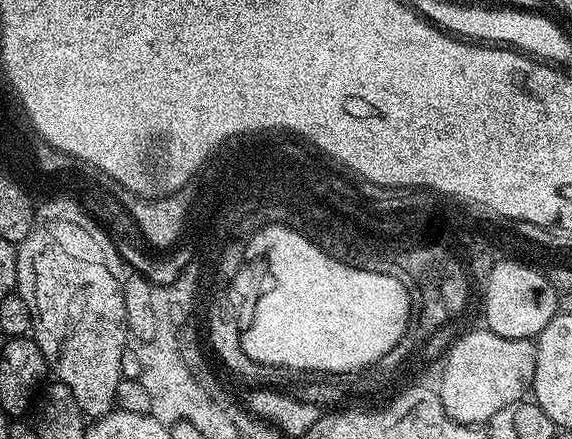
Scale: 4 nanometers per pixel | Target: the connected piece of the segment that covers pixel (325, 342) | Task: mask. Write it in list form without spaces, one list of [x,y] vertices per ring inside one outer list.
[[[281,224],[269,233],[259,234],[258,244],[271,254],[279,276],[273,295],[266,298],[263,307],[261,320],[265,323],[255,327],[252,337],[247,339],[247,347],[270,367],[286,365],[289,369],[301,369],[297,371],[308,371],[313,375],[365,371],[376,365],[383,355],[390,353],[410,328],[410,297],[397,283],[368,273],[352,274],[337,265],[325,263],[323,255],[318,255],[319,247],[315,242],[308,238],[299,240],[297,233]]]

